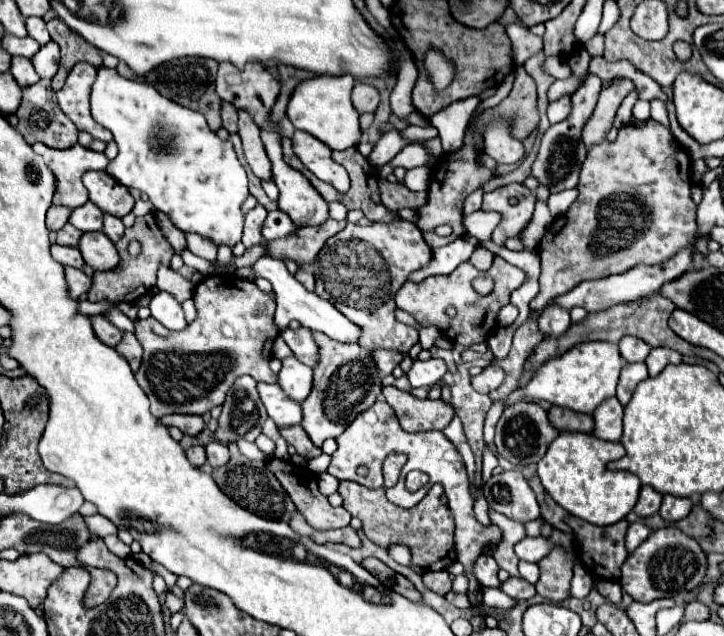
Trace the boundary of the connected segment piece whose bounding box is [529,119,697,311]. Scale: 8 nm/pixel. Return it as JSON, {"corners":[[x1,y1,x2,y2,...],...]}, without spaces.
{"corners":[[649,119,645,127,633,127,633,125,625,125,619,129,619,137,615,141,605,141,601,145,595,145,593,149,589,149,587,153,587,159,583,161,583,167,581,167,581,173,579,173,579,197,577,201,571,205,571,209,567,211,567,215,563,217,557,217,547,233,543,235,541,243,539,243,539,257,541,257,541,279,539,279,539,285,541,285,541,291,539,295,529,303,531,309,539,311,543,309,545,305,549,305,549,301,553,301,555,297,567,293,569,289,573,289,577,283,581,281,587,281,587,279,601,279,601,277,609,277,609,275,615,275,615,273,625,273,629,269,633,269,635,265,659,265,663,261,669,261,671,257,675,257,681,249,685,247,691,247,695,245,697,241,697,205,693,203,691,199,691,177,689,177,689,167,691,167,691,159,689,155,685,153,685,149,681,149,671,133,657,121]]}

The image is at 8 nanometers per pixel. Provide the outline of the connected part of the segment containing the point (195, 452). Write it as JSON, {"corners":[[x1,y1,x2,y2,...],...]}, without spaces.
{"corners":[[193,445,193,447,189,447,187,451,185,451,185,455,187,455,187,459,195,465,195,467,201,467,207,459,205,459,205,449,201,447,201,445]]}

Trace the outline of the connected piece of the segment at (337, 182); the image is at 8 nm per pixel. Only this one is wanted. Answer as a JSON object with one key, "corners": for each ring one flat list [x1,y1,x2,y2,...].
{"corners":[[295,131,293,151,303,161,303,165,309,171,313,171,321,181,327,181,333,187,339,187,339,191,349,189,349,175,345,167,341,167,331,159,331,149,323,141,319,141,317,137,305,131]]}

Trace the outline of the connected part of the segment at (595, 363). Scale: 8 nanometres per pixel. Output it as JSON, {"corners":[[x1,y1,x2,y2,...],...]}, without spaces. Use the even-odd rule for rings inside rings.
{"corners":[[581,343,573,347,569,353,547,361,529,385,519,388,505,398,504,408,519,401,519,399,532,398,547,401,551,405,567,407,577,413,593,413,595,407,615,395,619,371,623,367,623,359,619,355,617,345,613,343]]}

